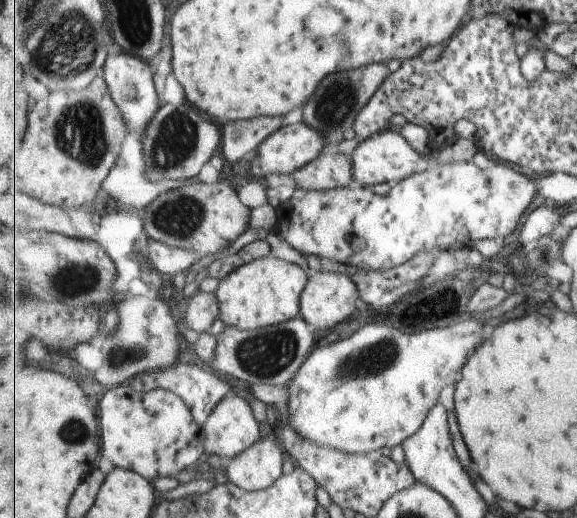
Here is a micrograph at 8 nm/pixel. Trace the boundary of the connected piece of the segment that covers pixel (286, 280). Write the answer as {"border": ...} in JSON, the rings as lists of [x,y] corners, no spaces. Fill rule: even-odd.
{"border":[[[271,255],[246,263],[219,281],[215,293],[221,308],[220,319],[228,327],[247,331],[287,323],[300,316],[301,297],[309,280],[304,268]]]}

